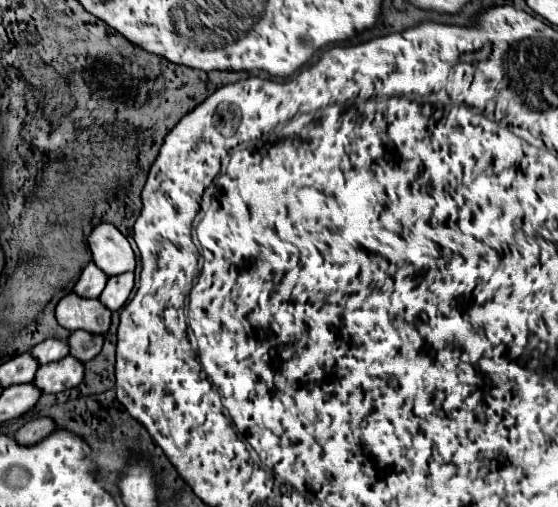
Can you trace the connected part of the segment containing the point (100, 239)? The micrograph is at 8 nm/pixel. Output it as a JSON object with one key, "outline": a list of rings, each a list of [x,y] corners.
{"outline":[[[98,224],[88,236],[92,262],[108,276],[134,270],[136,256],[128,238],[112,224]]]}

